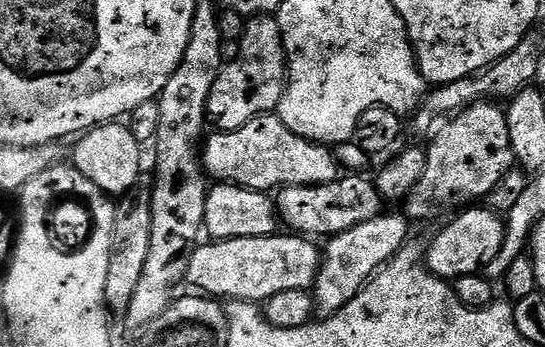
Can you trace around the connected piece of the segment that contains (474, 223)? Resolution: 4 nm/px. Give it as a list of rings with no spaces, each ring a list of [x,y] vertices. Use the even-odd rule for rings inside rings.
[[[486,206],[466,207],[458,211],[449,222],[438,236],[427,244],[425,265],[441,280],[453,282],[459,276],[480,273],[489,265],[491,258],[499,254],[505,237],[505,222],[502,213]]]

